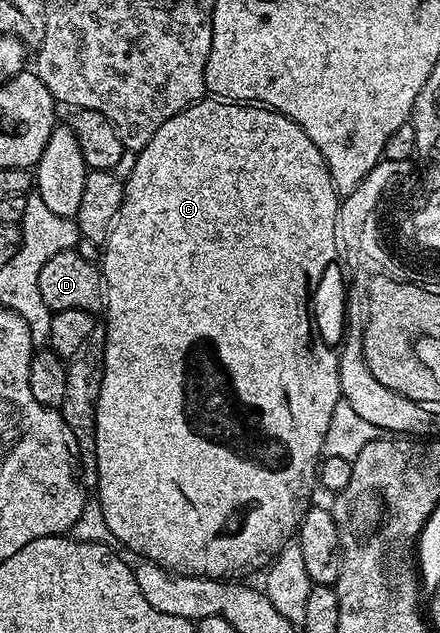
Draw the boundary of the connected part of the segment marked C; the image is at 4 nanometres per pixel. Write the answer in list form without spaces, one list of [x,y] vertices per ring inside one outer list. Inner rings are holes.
[[[202,100],[193,106],[188,106],[183,112],[171,116],[155,136],[136,155],[133,162],[133,171],[129,178],[124,179],[125,195],[123,204],[117,213],[117,220],[109,231],[108,238],[103,243],[103,257],[99,262],[102,278],[105,279],[105,304],[103,307],[103,323],[106,328],[105,359],[102,366],[101,391],[97,398],[97,431],[95,432],[95,451],[98,453],[98,478],[95,485],[96,501],[101,504],[101,511],[107,520],[107,528],[111,528],[114,539],[123,542],[127,547],[141,554],[142,559],[154,562],[164,570],[171,570],[175,574],[186,574],[196,578],[216,578],[218,580],[241,580],[244,574],[253,574],[264,571],[269,563],[276,558],[288,542],[294,541],[296,532],[301,527],[303,516],[311,509],[309,502],[313,498],[313,489],[319,486],[319,463],[323,457],[324,436],[327,434],[331,414],[338,401],[342,399],[339,388],[339,364],[333,366],[335,350],[329,354],[321,342],[317,342],[318,333],[313,333],[313,322],[309,322],[309,290],[313,290],[313,282],[321,275],[321,266],[333,258],[333,245],[338,243],[335,236],[337,227],[337,212],[339,209],[339,195],[337,189],[331,184],[331,176],[319,148],[290,118],[277,113],[276,110],[262,108],[257,104],[238,104],[228,100]],[[297,162],[297,170],[289,166]]]

